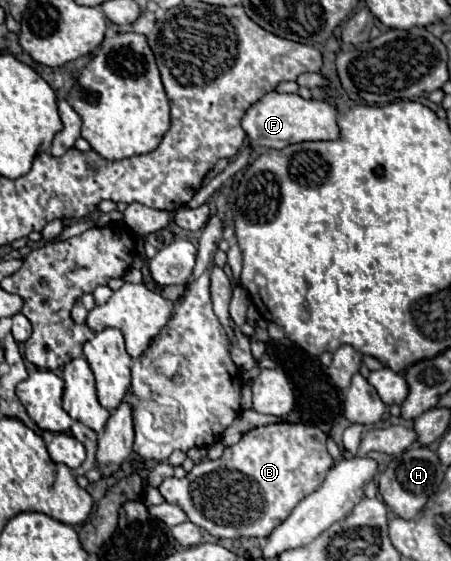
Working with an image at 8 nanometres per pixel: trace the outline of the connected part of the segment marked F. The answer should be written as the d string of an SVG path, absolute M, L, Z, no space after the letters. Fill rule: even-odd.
M270 92L262 100L258 100L254 106L248 108L248 112L242 118L242 128L246 130L250 144L266 146L266 148L284 148L288 144L306 142L306 140L334 140L338 138L338 116L340 110L336 104L328 100L304 100L298 94L276 94Z

